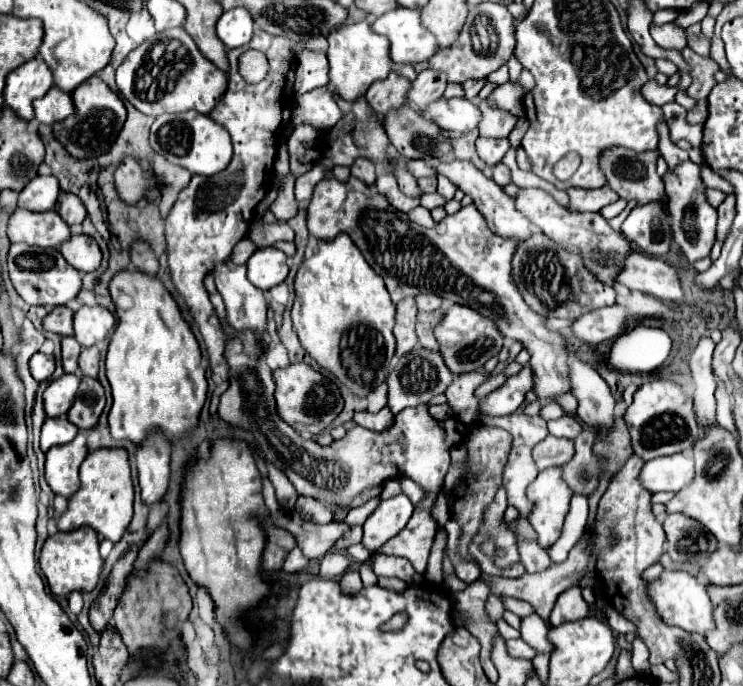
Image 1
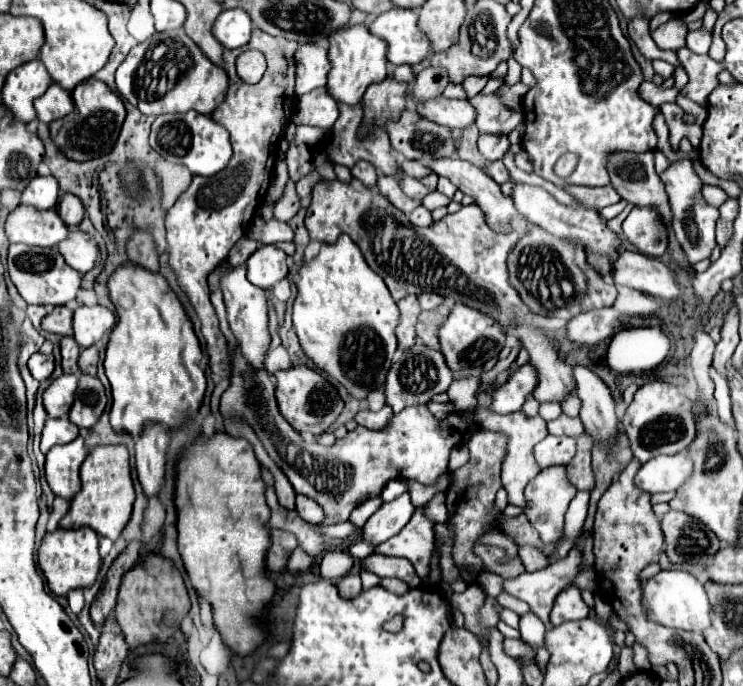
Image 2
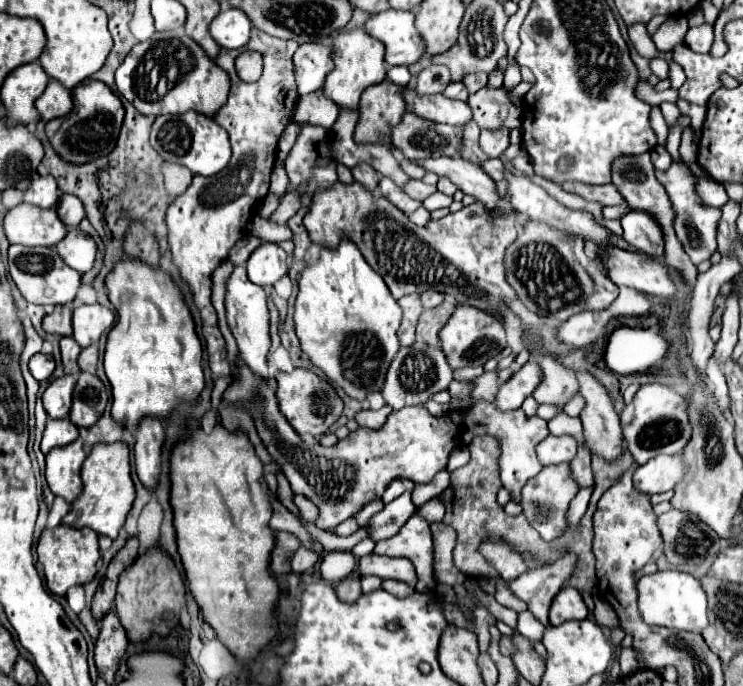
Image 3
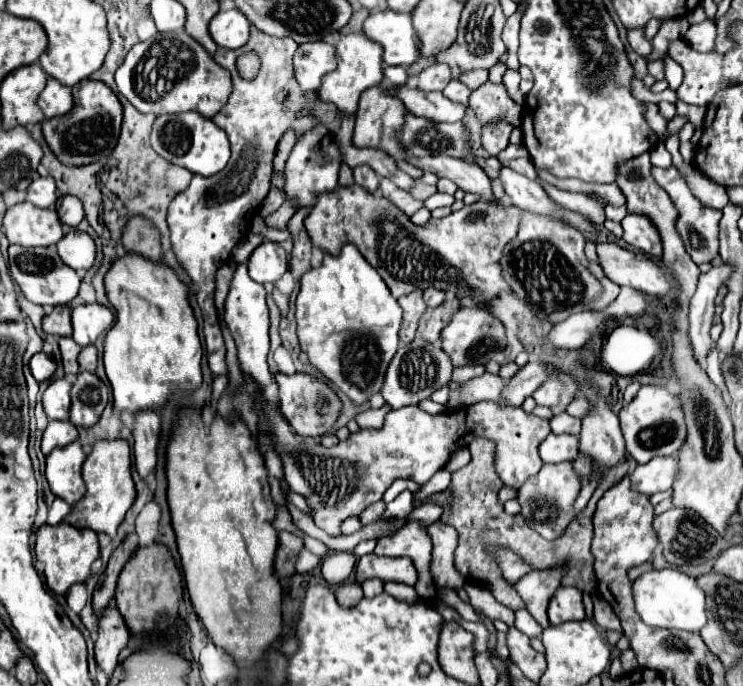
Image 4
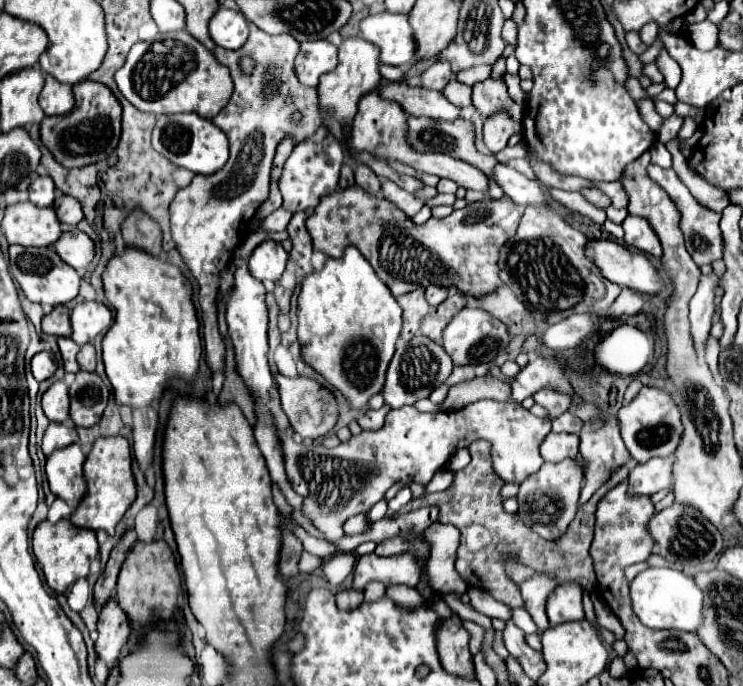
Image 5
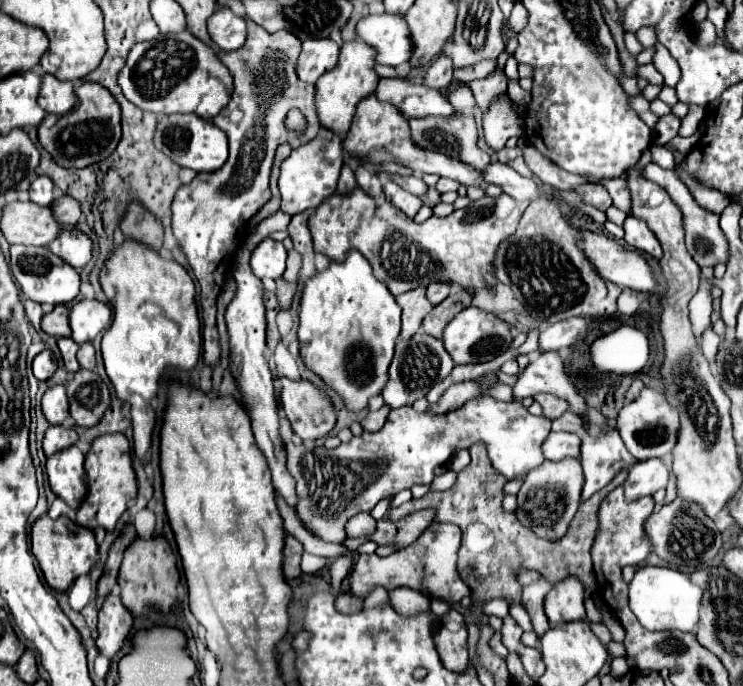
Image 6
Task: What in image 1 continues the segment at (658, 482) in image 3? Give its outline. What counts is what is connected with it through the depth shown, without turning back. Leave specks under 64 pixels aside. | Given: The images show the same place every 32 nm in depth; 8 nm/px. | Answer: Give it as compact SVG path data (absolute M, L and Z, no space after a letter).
M688 452L660 456L644 464L640 470L640 484L648 492L678 492L684 484L690 484L694 476L694 460Z

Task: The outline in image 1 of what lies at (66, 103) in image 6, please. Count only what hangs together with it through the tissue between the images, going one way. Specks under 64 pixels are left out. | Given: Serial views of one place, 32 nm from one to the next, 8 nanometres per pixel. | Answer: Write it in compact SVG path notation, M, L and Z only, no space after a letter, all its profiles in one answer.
M52 86L46 92L46 96L34 100L34 112L42 124L54 124L56 120L64 120L66 116L70 116L74 112L72 96L62 92L60 88Z

